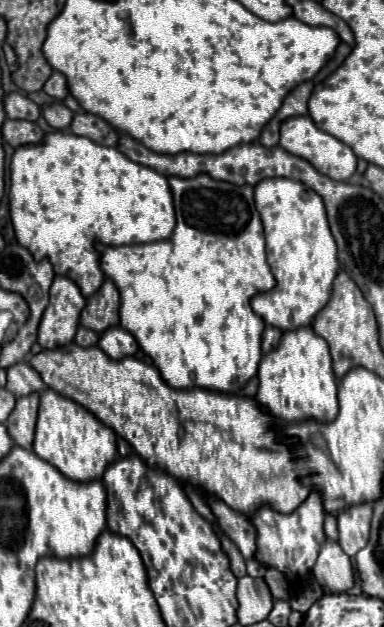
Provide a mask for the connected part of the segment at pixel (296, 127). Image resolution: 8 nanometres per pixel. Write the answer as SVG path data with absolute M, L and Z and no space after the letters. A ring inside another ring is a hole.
M294 116L282 122L280 128L280 146L294 156L308 160L320 174L326 174L334 180L348 180L356 172L356 154L350 146L336 140L334 136L316 128L310 116Z

